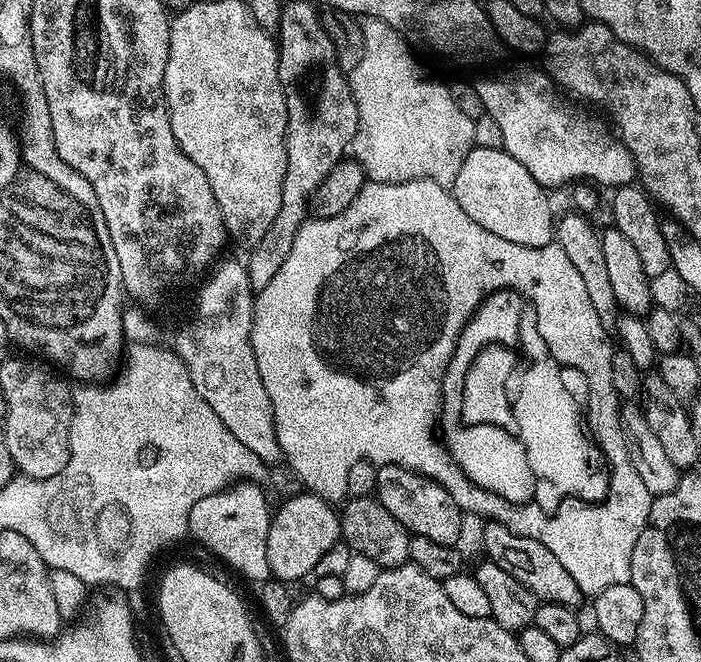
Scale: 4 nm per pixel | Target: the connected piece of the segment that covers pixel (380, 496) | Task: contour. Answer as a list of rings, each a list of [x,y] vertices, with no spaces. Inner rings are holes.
[[[382,464],[376,469],[376,499],[402,522],[402,526],[412,536],[430,538],[434,542],[455,545],[460,536],[460,507],[454,502],[452,495],[438,482],[426,478],[417,472],[406,470],[402,466]]]

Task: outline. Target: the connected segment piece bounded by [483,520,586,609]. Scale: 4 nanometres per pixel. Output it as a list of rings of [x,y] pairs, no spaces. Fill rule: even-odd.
[[[493,520],[487,521],[483,527],[483,555],[502,566],[502,570],[506,570],[506,574],[510,574],[517,582],[522,582],[522,586],[526,586],[526,590],[533,592],[541,602],[574,609],[579,609],[580,603],[585,603],[586,597],[582,590],[578,590],[578,582],[574,582],[573,576],[562,567],[562,562],[558,562],[558,558],[554,558],[554,554],[550,554],[542,542],[534,538],[522,538],[522,534],[514,534]]]

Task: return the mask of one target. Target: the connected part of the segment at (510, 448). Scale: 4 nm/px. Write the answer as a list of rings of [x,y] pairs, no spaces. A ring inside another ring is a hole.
[[[503,288],[492,292],[476,308],[458,342],[454,346],[454,354],[450,358],[450,366],[446,366],[446,374],[442,382],[440,396],[439,431],[442,433],[442,443],[448,453],[462,466],[466,478],[470,482],[478,482],[482,490],[490,490],[493,494],[502,494],[509,502],[527,504],[536,495],[538,483],[534,470],[530,470],[530,462],[526,458],[524,445],[519,442],[512,444],[496,444],[497,429],[490,425],[468,425],[462,416],[463,387],[466,385],[466,376],[474,360],[492,345],[512,346],[520,338],[522,326],[522,310],[526,301],[519,292],[512,288]]]

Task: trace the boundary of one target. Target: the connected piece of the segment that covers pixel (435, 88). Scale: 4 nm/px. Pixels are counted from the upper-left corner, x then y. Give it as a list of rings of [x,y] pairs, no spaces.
[[[361,16],[359,22],[364,35],[364,53],[358,66],[351,68],[348,76],[348,85],[354,94],[360,119],[356,139],[352,141],[351,155],[364,167],[368,180],[395,184],[433,180],[451,189],[458,178],[458,170],[462,170],[462,162],[466,162],[466,154],[470,154],[474,147],[474,120],[466,118],[466,114],[458,110],[454,98],[450,98],[445,81],[435,80],[420,69],[413,45],[404,39],[401,32],[394,30],[394,26],[376,16]]]

